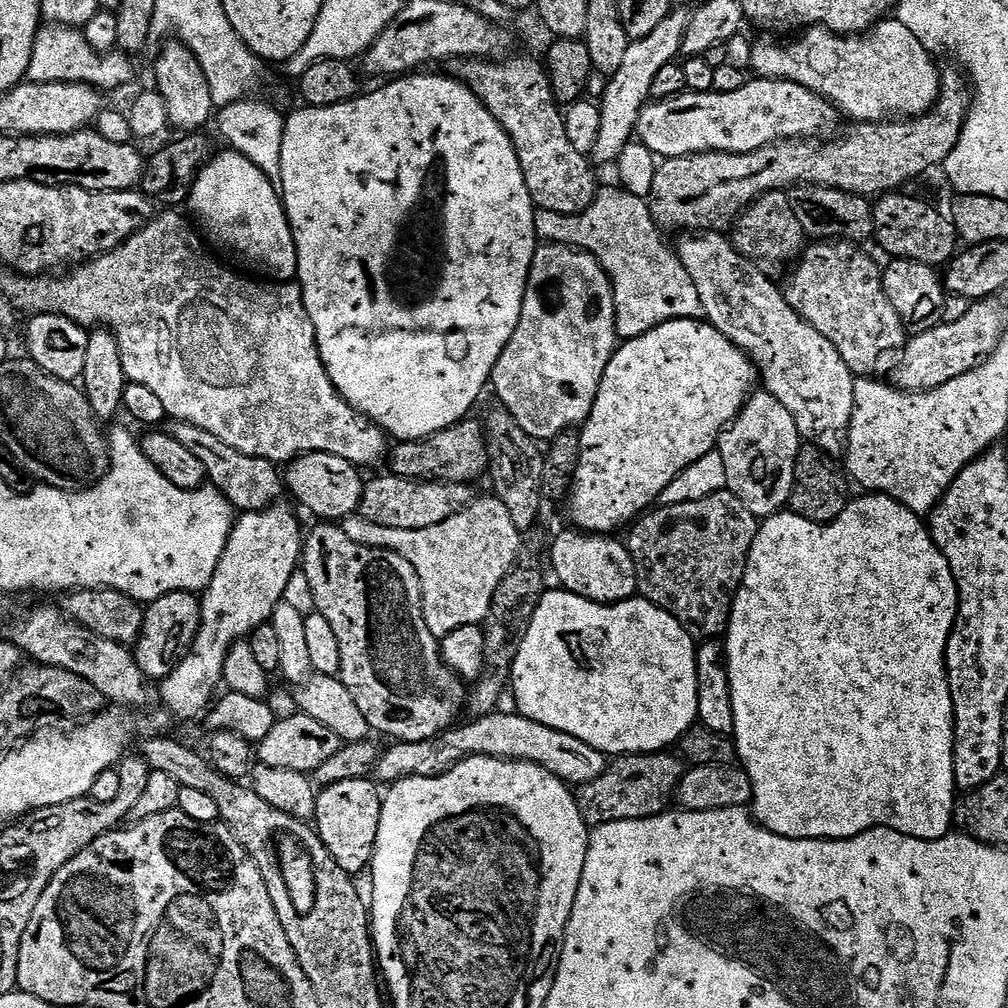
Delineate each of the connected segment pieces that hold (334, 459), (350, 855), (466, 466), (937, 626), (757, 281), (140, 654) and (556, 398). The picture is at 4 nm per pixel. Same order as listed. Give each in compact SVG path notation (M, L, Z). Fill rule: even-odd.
M307 452L287 465L282 480L292 491L292 496L308 512L313 512L320 522L342 522L359 509L364 493L365 477L360 477L361 469L355 464L338 458L338 454ZM288 468L288 472L287 472Z
M368 778L332 784L316 797L315 830L326 850L330 850L330 858L334 858L334 862L338 862L338 866L353 878L359 877L359 872L371 865L381 814L381 789Z
M465 418L427 440L406 440L391 445L389 464L391 475L411 480L440 480L472 484L488 471L488 438L479 419Z
M864 494L861 497L861 500L856 500L856 498L849 499L848 505L844 507L838 519L832 520L828 524L815 524L806 518L794 515L791 510L781 510L776 515L767 517L756 529L756 537L748 555L746 574L742 578L740 589L736 591L728 630L722 640L724 658L728 669L728 677L730 678L730 698L734 706L734 730L732 731L732 736L736 741L736 755L744 769L744 773L748 775L752 783L750 811L756 823L782 838L794 838L795 840L849 840L871 828L889 828L890 830L898 830L903 836L913 836L919 840L937 840L953 831L958 799L958 789L954 778L956 711L952 701L952 691L948 685L948 668L944 664L946 646L948 645L948 639L952 633L952 627L956 621L958 606L960 605L958 586L956 585L954 574L950 570L950 562L946 562L942 550L938 550L938 546L932 541L929 525L921 517L917 516L915 512L911 512L906 505L899 504L892 496Z
M702 232L684 234L678 243L678 255L682 266L686 266L686 274L694 278L694 286L698 286L698 298L702 298L704 316L707 323L712 324L719 332L726 334L734 346L738 346L752 359L758 369L763 391L770 393L794 418L800 431L801 441L817 444L823 452L840 454L845 451L848 438L850 418L854 414L854 386L857 377L852 375L846 362L842 362L842 354L834 350L834 346L810 322L806 322L786 302L783 291L775 284L769 273L751 264L741 252L732 246L731 239L719 232Z
M171 592L144 608L140 639L134 645L136 665L149 681L161 682L175 670L195 642L200 626L200 603L193 593Z
M541 243L530 266L518 326L492 371L491 391L496 391L499 407L505 408L532 440L551 442L556 436L579 429L588 419L594 398L598 398L602 374L606 374L606 366L617 347L616 295L606 270L583 248Z

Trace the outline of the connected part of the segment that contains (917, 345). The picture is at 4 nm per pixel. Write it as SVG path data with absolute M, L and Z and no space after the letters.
M989 298L987 300L978 300L972 303L970 306L970 310L965 314L962 319L958 322L941 322L937 328L931 328L930 330L926 330L925 332L917 332L915 335L911 337L905 343L902 349L902 355L904 357L899 357L898 363L894 368L894 377L896 376L896 380L894 379L895 387L902 388L906 392L925 392L926 390L934 390L938 386L946 386L946 382L954 382L954 378L962 378L962 374L966 374L970 370L974 370L975 368L980 366L983 360L988 359L988 355L992 353L996 347L1000 344L1000 339L1004 337L1006 334L1006 328L1004 328L1004 316L1000 313L1000 308L996 305L997 301L995 299Z

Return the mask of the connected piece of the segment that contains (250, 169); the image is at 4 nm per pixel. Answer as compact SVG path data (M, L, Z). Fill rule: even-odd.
M231 150L223 151L217 151L201 168L186 201L187 207L192 207L192 212L196 215L195 223L202 233L203 239L217 253L225 252L229 256L227 259L233 265L241 264L241 266L236 266L257 277L267 278L272 282L295 281L297 279L298 254L294 246L288 215L284 209L284 201L277 185L272 184L270 178L266 178L266 174L262 174L262 170L258 170L258 166L254 166L254 162L250 162L250 158Z

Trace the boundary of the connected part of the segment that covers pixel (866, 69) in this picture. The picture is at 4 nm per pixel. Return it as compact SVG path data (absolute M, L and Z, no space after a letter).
M886 18L871 32L859 36L841 36L839 32L817 26L801 31L789 40L792 40L789 44L758 41L752 48L752 68L756 71L753 73L766 80L789 80L798 86L806 86L806 90L827 100L845 117L853 116L853 121L888 122L893 118L923 116L935 108L940 98L942 72L932 61L933 53L924 48L910 30L906 30L899 18Z

